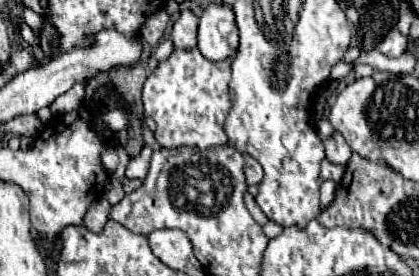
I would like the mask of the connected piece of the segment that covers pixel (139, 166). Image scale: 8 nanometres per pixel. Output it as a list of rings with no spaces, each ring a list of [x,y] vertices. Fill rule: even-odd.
[[[144,146],[144,150],[140,152],[138,158],[132,158],[130,160],[130,166],[126,170],[128,178],[144,178],[144,170],[148,168],[148,162],[150,162],[150,156],[152,156],[152,148],[150,146]],[[134,170],[134,172],[132,172]]]

